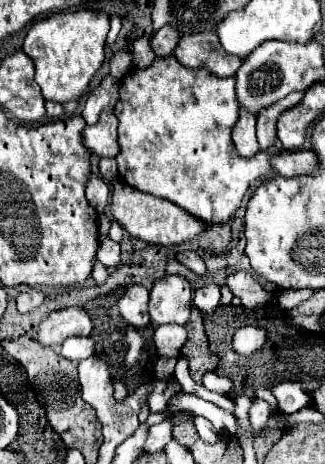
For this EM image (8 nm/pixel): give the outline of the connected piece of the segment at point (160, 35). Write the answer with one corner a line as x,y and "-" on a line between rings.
164,26
164,30
158,30
150,36
150,46
152,46
152,52
158,56
158,58
166,58
168,54
172,54
174,46
178,42
178,34
176,30
172,30
170,26

